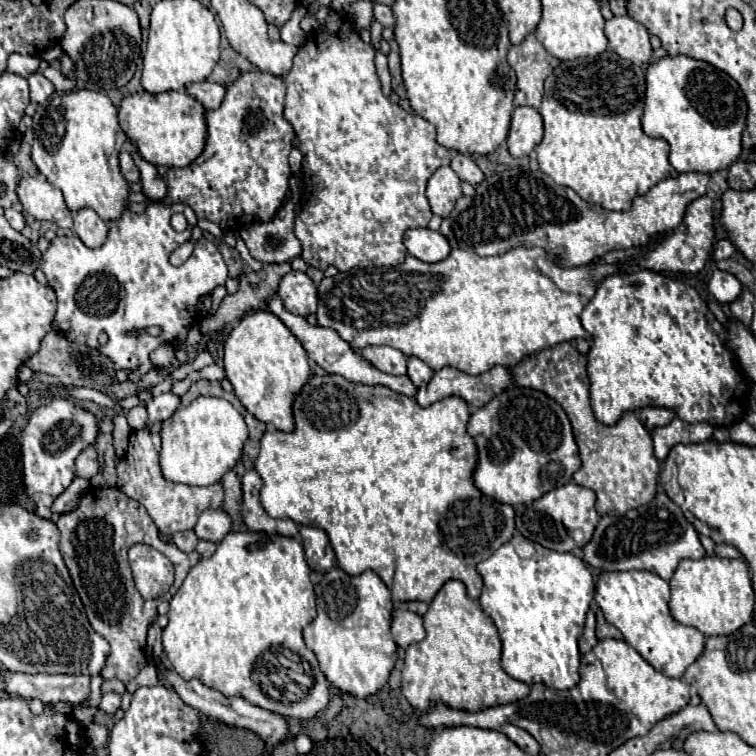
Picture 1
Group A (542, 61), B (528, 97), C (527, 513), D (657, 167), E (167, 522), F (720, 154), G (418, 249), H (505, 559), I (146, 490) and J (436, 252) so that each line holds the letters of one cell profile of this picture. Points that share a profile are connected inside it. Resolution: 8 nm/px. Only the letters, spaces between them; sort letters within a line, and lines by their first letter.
A B
C
D
E I
F
G J
H

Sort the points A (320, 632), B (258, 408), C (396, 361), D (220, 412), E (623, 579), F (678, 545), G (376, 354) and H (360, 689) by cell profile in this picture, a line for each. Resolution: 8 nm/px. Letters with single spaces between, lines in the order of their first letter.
A H
B
C G
D
E
F

